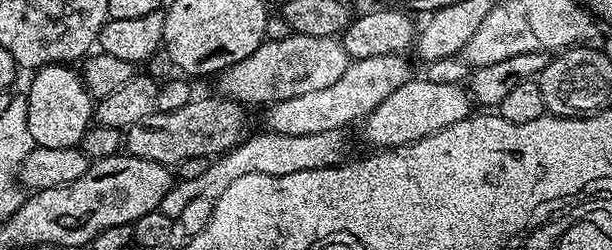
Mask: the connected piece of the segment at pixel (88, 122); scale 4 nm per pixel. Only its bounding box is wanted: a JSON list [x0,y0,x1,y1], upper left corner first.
[25,64,93,147]

